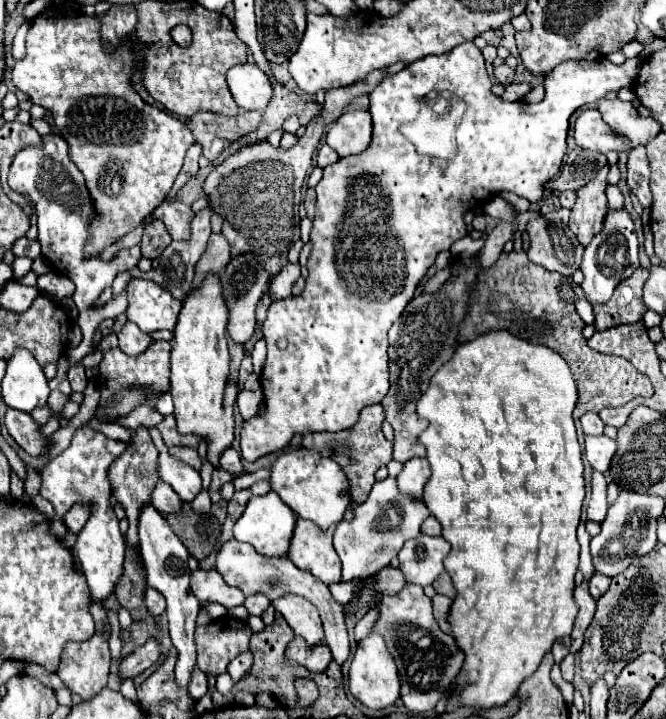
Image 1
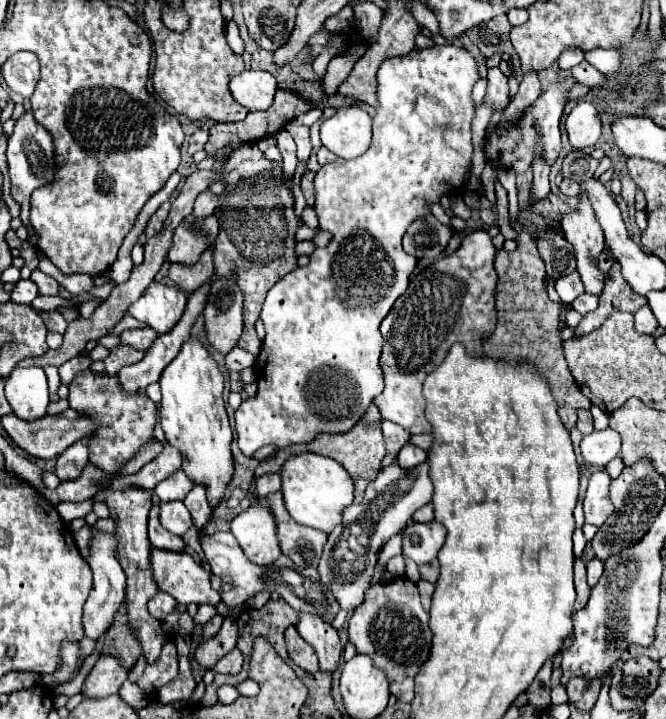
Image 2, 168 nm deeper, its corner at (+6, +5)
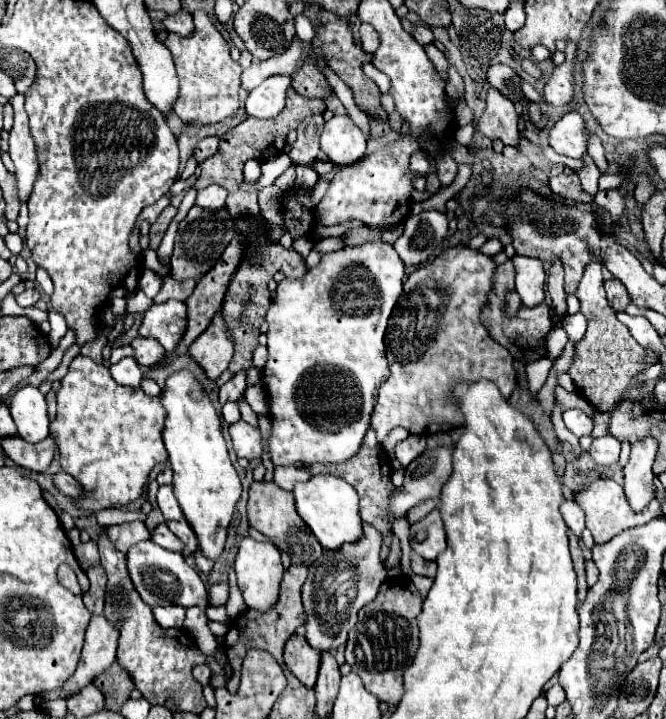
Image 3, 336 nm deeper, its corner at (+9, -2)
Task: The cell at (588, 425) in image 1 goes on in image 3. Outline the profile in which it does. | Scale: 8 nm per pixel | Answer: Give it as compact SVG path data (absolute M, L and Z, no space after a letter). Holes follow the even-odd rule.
M577 408L565 410L565 412L563 412L563 420L565 420L565 426L567 426L577 438L589 436L591 430L593 430L593 420L591 420L583 410L577 410Z

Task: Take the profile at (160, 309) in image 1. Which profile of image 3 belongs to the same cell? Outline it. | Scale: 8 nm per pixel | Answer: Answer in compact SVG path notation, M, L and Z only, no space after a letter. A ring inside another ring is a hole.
M169 300L165 304L155 304L149 312L145 312L139 336L155 338L167 352L175 352L185 330L187 330L185 302Z

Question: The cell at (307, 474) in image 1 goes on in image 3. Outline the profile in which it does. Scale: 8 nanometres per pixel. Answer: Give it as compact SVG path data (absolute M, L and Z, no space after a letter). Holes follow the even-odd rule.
M319 474L313 476L309 482L299 482L293 488L293 496L299 516L305 520L305 524L311 528L311 532L325 550L339 550L343 544L353 544L363 536L359 496L345 480L331 474Z

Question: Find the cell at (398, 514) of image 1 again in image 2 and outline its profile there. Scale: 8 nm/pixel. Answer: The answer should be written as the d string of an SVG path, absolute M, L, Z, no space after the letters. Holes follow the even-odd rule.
M422 463L414 469L390 465L386 469L380 469L378 477L370 481L362 503L348 505L342 511L342 525L338 525L328 535L328 543L318 565L322 583L330 585L342 609L352 611L362 603L368 583L374 575L378 551L388 543L390 537L398 535L408 525L414 511L430 503L430 499L432 481L428 477L428 463Z

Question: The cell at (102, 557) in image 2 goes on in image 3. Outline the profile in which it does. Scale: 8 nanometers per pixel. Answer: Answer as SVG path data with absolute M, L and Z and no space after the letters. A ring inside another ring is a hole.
M91 616L77 670L63 684L65 698L79 694L89 682L95 680L95 676L103 674L115 662L117 638L119 632L113 628L113 624L107 618Z

